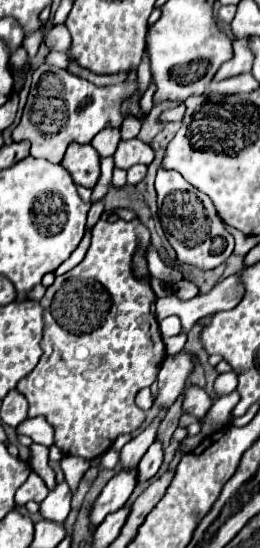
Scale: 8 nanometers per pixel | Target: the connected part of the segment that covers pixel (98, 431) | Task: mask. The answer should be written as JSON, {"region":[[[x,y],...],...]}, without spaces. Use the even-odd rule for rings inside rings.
{"region":[[[118,218],[116,222],[112,224],[96,224],[92,228],[92,244],[86,252],[86,258],[76,266],[72,268],[70,272],[66,272],[64,276],[56,276],[54,284],[46,290],[44,298],[40,300],[40,304],[44,306],[44,334],[42,334],[42,358],[36,366],[36,370],[32,370],[26,378],[22,378],[18,382],[18,390],[26,396],[28,400],[28,416],[44,416],[48,420],[48,424],[52,424],[54,428],[54,444],[60,448],[62,454],[66,456],[80,456],[80,458],[98,458],[102,456],[104,452],[110,450],[110,446],[114,444],[114,440],[120,436],[120,434],[132,434],[136,428],[142,426],[146,414],[134,404],[134,396],[138,394],[138,390],[150,386],[154,380],[156,380],[156,374],[160,370],[160,364],[166,356],[166,350],[164,350],[164,342],[162,342],[162,336],[160,336],[160,330],[156,328],[158,320],[156,320],[156,314],[154,314],[154,302],[156,302],[156,294],[154,290],[150,288],[150,282],[144,280],[144,278],[136,278],[134,270],[132,270],[132,258],[134,258],[134,252],[138,248],[142,248],[144,252],[148,252],[148,246],[150,246],[150,230],[142,224],[140,218],[134,218],[130,222]]]}

